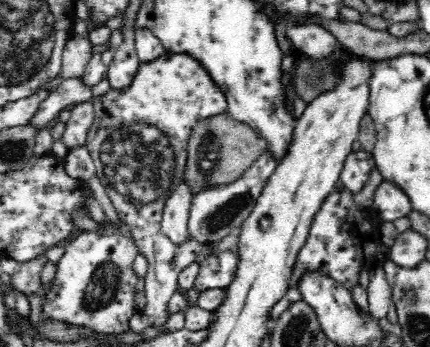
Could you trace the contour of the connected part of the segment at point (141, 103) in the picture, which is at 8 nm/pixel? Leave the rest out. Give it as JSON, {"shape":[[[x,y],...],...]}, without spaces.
{"shape":[[[165,52],[156,59],[142,62],[132,87],[124,93],[109,91],[106,95],[92,98],[90,104],[95,110],[95,121],[88,133],[87,148],[92,152],[96,164],[96,173],[110,197],[120,219],[133,227],[134,238],[139,244],[139,251],[149,257],[145,275],[146,304],[141,312],[144,323],[156,331],[166,331],[170,321],[170,301],[180,291],[178,279],[188,265],[197,261],[202,255],[203,244],[187,239],[182,244],[172,242],[160,231],[163,215],[163,203],[168,191],[182,177],[187,162],[187,147],[194,127],[198,121],[227,112],[229,109],[226,92],[210,74],[206,64],[198,56],[189,52]]]}

